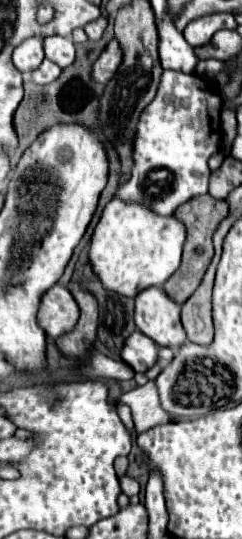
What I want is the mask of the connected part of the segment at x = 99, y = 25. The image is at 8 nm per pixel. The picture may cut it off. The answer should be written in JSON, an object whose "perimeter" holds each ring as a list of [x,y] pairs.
{"perimeter":[[[100,17],[100,19],[96,19],[96,21],[92,21],[90,25],[86,25],[86,35],[88,35],[88,39],[90,41],[98,41],[100,37],[102,37],[102,33],[104,33],[104,29],[106,29],[106,25],[108,25],[108,21],[104,19],[104,17]]]}

